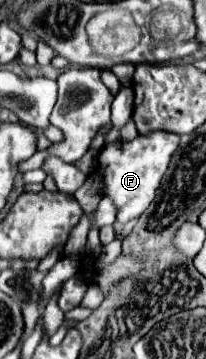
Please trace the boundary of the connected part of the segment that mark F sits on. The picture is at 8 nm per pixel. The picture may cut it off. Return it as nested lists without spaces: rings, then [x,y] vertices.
[[[152,132],[150,136],[138,136],[132,142],[118,142],[110,144],[100,152],[100,160],[96,166],[96,172],[104,178],[104,192],[114,198],[116,208],[122,214],[122,224],[126,224],[132,218],[138,218],[146,206],[150,204],[162,174],[166,172],[170,164],[170,156],[178,148],[178,134],[170,132]]]

